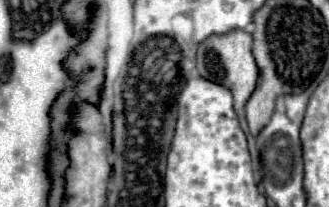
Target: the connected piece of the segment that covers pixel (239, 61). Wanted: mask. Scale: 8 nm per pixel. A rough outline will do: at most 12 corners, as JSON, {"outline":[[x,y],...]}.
{"outline":[[243,29],[209,35],[197,71],[229,87],[241,113],[259,67]]}

